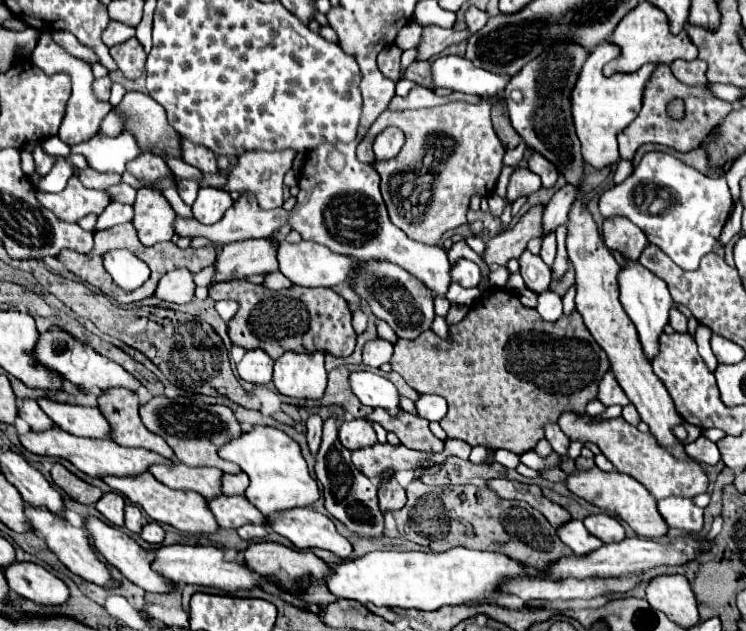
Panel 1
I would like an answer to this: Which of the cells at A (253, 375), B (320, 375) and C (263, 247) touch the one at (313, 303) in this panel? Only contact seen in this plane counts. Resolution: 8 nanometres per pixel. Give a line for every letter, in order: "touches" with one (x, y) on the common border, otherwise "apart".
A: touches (263, 352)
B: touches (300, 352)
C: touches (227, 281)

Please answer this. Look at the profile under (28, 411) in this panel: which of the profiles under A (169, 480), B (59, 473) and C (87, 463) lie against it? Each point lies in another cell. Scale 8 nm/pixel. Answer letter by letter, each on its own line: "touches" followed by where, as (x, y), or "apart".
A: apart
B: apart
C: touches (43, 429)

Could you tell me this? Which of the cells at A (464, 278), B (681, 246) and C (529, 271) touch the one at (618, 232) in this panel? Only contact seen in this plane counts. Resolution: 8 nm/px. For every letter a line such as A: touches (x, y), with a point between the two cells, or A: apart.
A: apart
B: touches (632, 223)
C: apart

